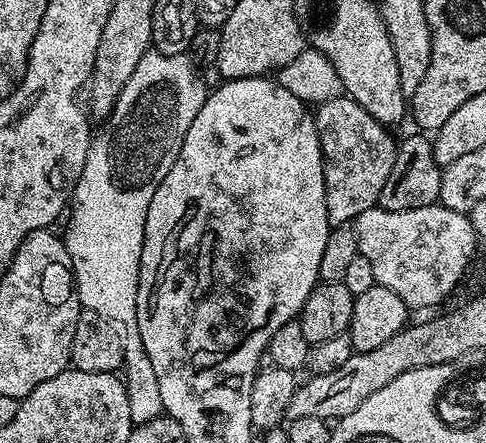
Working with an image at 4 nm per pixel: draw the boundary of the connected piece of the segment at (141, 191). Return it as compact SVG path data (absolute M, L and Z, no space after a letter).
M149 49L142 61L138 61L138 69L130 73L130 81L126 81L112 114L101 126L105 127L97 135L95 132L88 149L86 165L82 169L80 180L76 182L76 188L72 190L70 214L67 216L68 228L62 231L62 238L72 258L76 296L79 297L83 310L98 313L98 317L106 317L106 321L116 326L122 337L136 335L138 332L136 306L140 258L150 201L162 177L170 173L182 149L186 133L194 117L198 117L198 109L202 109L210 94L209 88L204 88L199 73L201 74L197 64L187 54L164 55L158 50Z

